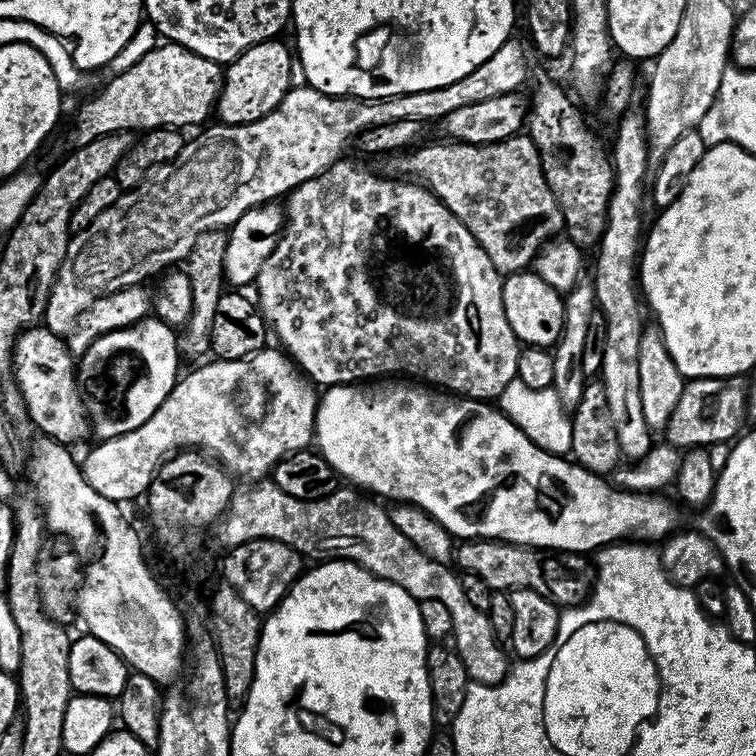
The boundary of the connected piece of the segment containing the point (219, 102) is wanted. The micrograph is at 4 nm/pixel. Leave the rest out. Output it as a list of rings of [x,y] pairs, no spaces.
[[[277,38],[258,42],[250,46],[224,68],[224,84],[220,88],[220,96],[216,99],[214,109],[219,123],[249,124],[258,122],[258,118],[266,118],[282,102],[289,88],[293,87],[292,68],[294,72],[294,52],[291,47]]]

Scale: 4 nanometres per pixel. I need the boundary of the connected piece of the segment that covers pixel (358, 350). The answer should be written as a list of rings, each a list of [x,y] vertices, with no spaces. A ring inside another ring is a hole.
[[[341,158],[331,164],[326,171],[302,182],[291,192],[286,200],[287,225],[286,235],[280,240],[275,253],[265,262],[254,284],[260,287],[258,307],[271,331],[281,340],[279,343],[298,365],[299,371],[313,385],[331,386],[333,384],[355,384],[368,382],[373,378],[392,378],[401,376],[413,378],[428,386],[447,390],[460,398],[469,400],[495,401],[504,391],[511,380],[516,379],[518,370],[518,354],[521,343],[516,339],[514,330],[510,330],[510,322],[506,322],[506,310],[502,302],[504,282],[502,273],[490,262],[490,254],[482,250],[480,243],[450,216],[448,207],[427,188],[404,178],[389,178],[387,175],[375,176],[368,168],[355,164],[349,158]],[[448,268],[452,271],[452,280],[456,283],[456,301],[448,312]]]

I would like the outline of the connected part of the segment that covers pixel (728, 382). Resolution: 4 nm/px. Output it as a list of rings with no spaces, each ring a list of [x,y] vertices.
[[[709,376],[692,378],[684,385],[684,393],[676,407],[674,428],[684,432],[678,441],[681,449],[724,444],[735,441],[745,427],[748,415],[749,381],[744,376]]]

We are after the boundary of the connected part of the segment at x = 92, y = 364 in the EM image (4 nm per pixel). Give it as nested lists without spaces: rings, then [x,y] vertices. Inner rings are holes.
[[[145,318],[135,326],[116,330],[120,336],[112,336],[108,332],[108,340],[97,337],[100,344],[96,344],[92,352],[87,349],[84,351],[88,355],[88,360],[82,356],[78,360],[78,376],[83,387],[87,389],[86,403],[90,409],[90,428],[94,436],[97,436],[95,439],[100,442],[129,434],[132,430],[138,430],[144,422],[149,421],[174,390],[178,381],[176,371],[180,368],[180,352],[176,349],[176,336],[172,333],[175,331],[173,325],[165,320]]]

